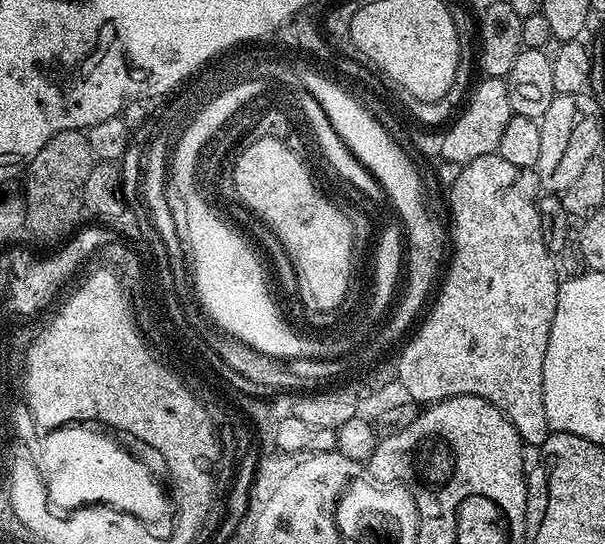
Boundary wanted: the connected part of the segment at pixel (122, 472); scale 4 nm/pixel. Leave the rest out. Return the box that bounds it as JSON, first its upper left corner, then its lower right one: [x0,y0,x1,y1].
[35,423,164,521]

